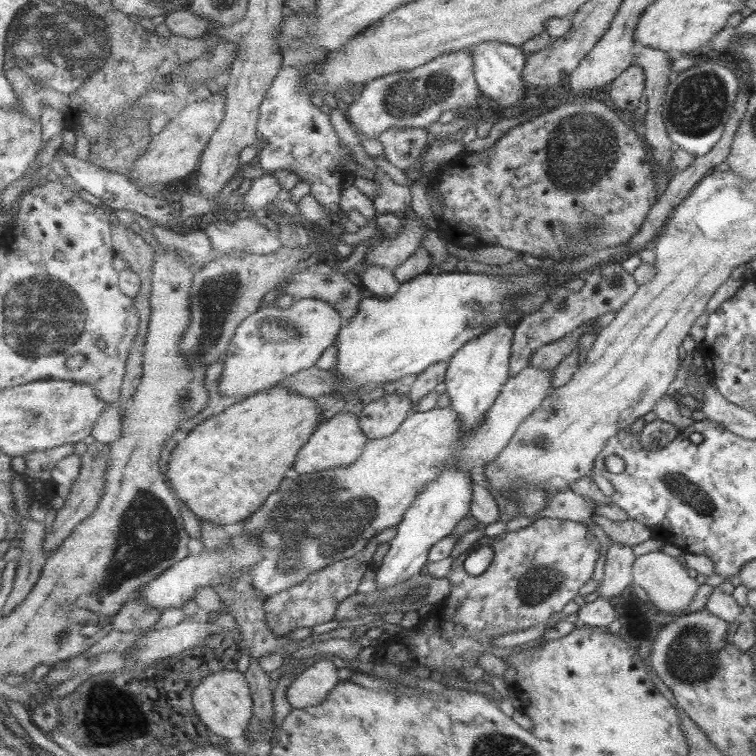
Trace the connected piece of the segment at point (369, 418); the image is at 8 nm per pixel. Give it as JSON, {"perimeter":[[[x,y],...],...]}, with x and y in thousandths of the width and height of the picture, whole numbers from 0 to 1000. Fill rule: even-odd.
{"perimeter":[[[519,517],[492,530],[475,549],[484,575],[492,581],[522,577],[548,545],[544,525],[524,522]]]}

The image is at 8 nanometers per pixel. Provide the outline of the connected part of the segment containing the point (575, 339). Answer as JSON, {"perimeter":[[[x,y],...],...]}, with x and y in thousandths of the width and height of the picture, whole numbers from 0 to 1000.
{"perimeter":[[[776,425],[741,450],[709,460],[709,464],[701,470],[700,481],[714,487],[714,491],[734,491],[735,483],[766,458],[767,446],[778,439],[787,442],[782,438],[780,427]]]}

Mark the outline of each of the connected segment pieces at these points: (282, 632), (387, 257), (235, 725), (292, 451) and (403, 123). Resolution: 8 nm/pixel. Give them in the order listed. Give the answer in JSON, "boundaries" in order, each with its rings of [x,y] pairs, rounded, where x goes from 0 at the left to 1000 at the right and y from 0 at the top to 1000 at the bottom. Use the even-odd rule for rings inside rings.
{"boundaries":[[[[524,696],[513,700],[507,706],[493,712],[487,725],[479,729],[479,733],[472,733],[470,737],[458,738],[450,743],[440,743],[437,750],[423,755],[422,759],[409,763],[407,769],[353,792],[351,806],[354,811],[353,819],[358,832],[376,845],[392,831],[399,831],[399,828],[415,831],[421,825],[431,825],[437,820],[443,820],[448,802],[467,786],[474,784],[474,778],[479,772],[476,767],[484,762],[484,757],[495,746],[495,735],[497,735],[505,718],[519,717],[526,705],[528,701]]],[[[552,280],[550,290],[536,288],[536,294],[528,311],[505,315],[499,323],[489,325],[481,343],[483,349],[501,349],[522,356],[550,336],[570,302]]],[[[311,882],[275,893],[262,907],[257,929],[269,956],[280,968],[296,974],[299,979],[312,974],[328,974],[337,948],[337,923],[327,890],[317,889]]],[[[368,511],[341,519],[275,552],[250,575],[235,582],[222,616],[228,646],[267,690],[282,690],[307,701],[316,698],[320,690],[348,672],[358,653],[370,648],[381,622],[392,619],[397,599],[426,561],[430,540],[433,536],[422,528]]],[[[612,66],[586,71],[577,79],[548,93],[515,98],[488,108],[474,119],[472,126],[462,130],[459,156],[472,177],[485,183],[503,183],[513,171],[567,171],[594,146],[611,140],[630,144],[638,124],[630,101],[626,67]]]]}

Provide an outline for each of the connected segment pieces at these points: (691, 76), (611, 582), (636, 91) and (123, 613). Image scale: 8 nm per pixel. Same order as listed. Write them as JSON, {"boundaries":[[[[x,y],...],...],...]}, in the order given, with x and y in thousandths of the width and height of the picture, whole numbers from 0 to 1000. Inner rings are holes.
{"boundaries":[[[[943,81],[926,83],[890,99],[884,110],[874,152],[892,194],[927,208],[937,204],[952,185],[959,164],[970,148],[979,119],[976,95]]],[[[808,716],[800,733],[799,766],[792,775],[798,792],[807,794],[807,791],[817,788],[837,770],[835,755],[840,737],[835,724],[824,724]]],[[[836,86],[821,95],[810,108],[806,131],[823,148],[840,146],[853,119],[853,98],[848,87]]],[[[190,790],[172,795],[152,813],[152,832],[164,836],[177,836],[185,831],[201,831],[212,823],[214,808],[204,804]]]]}

